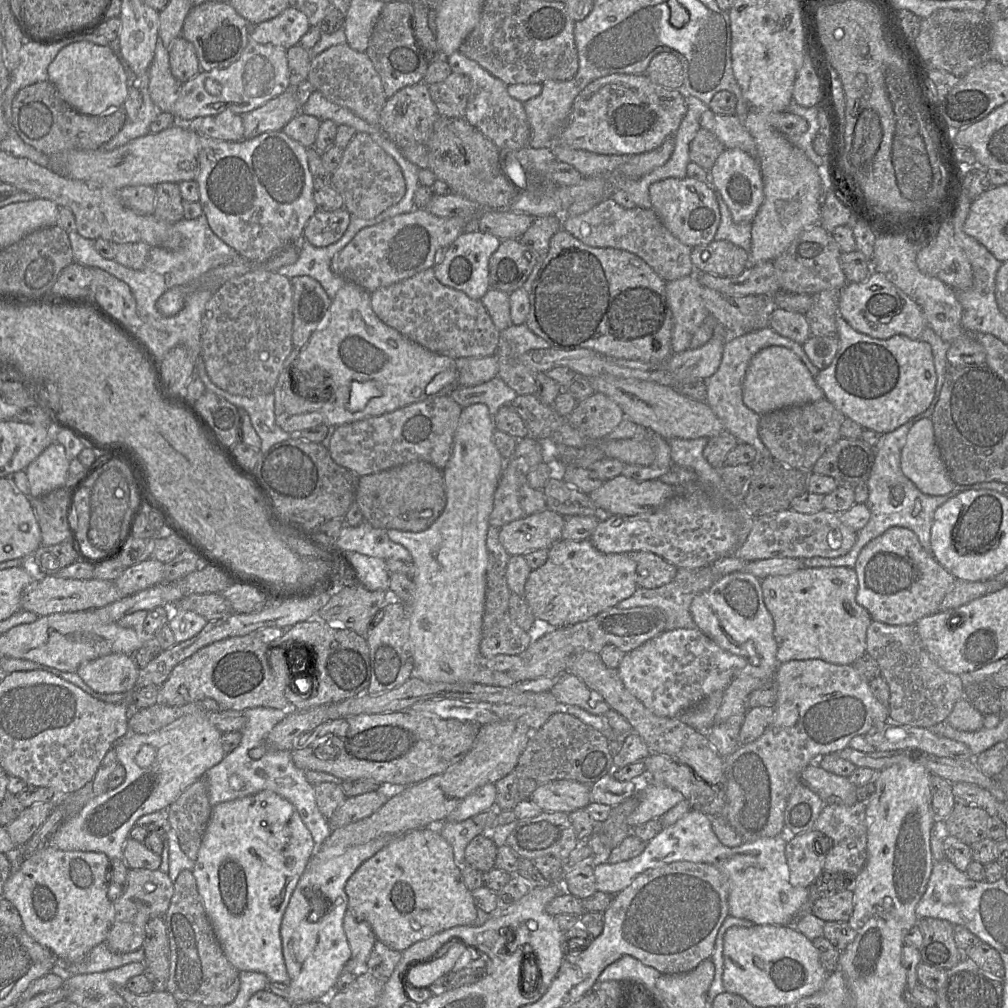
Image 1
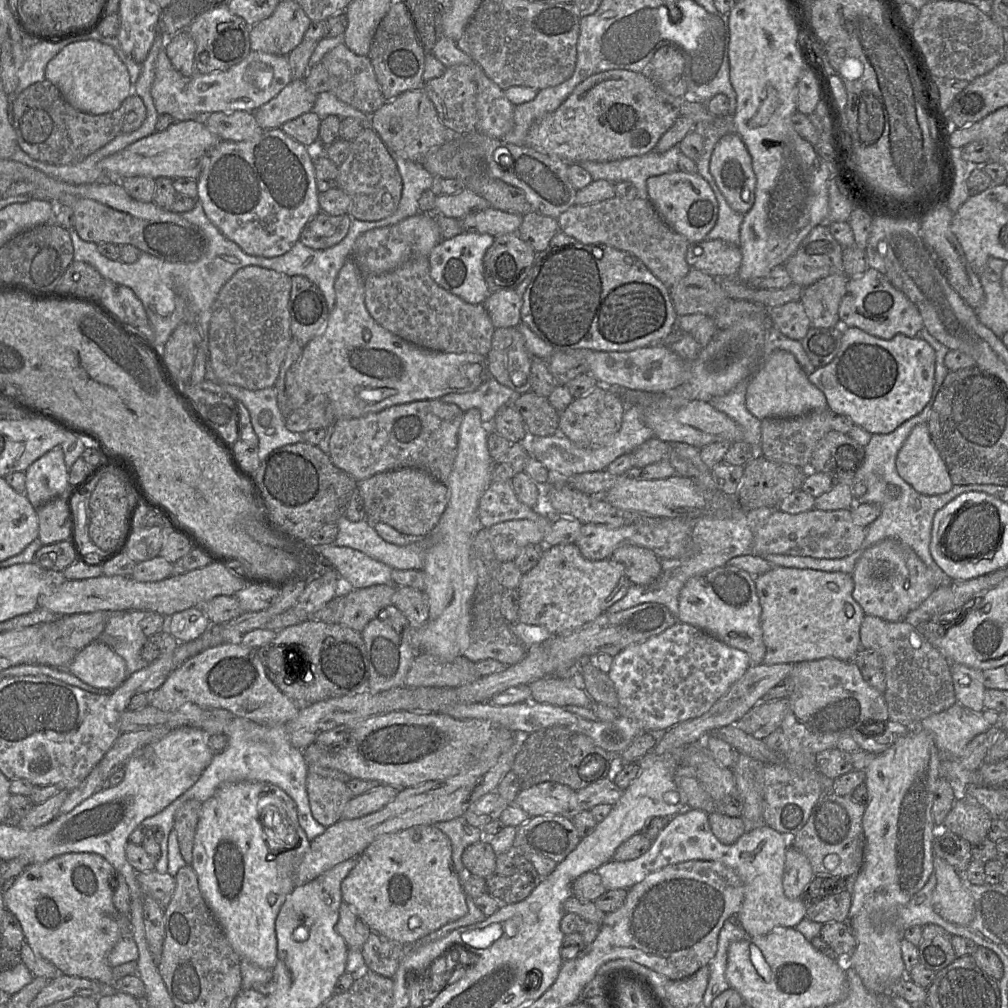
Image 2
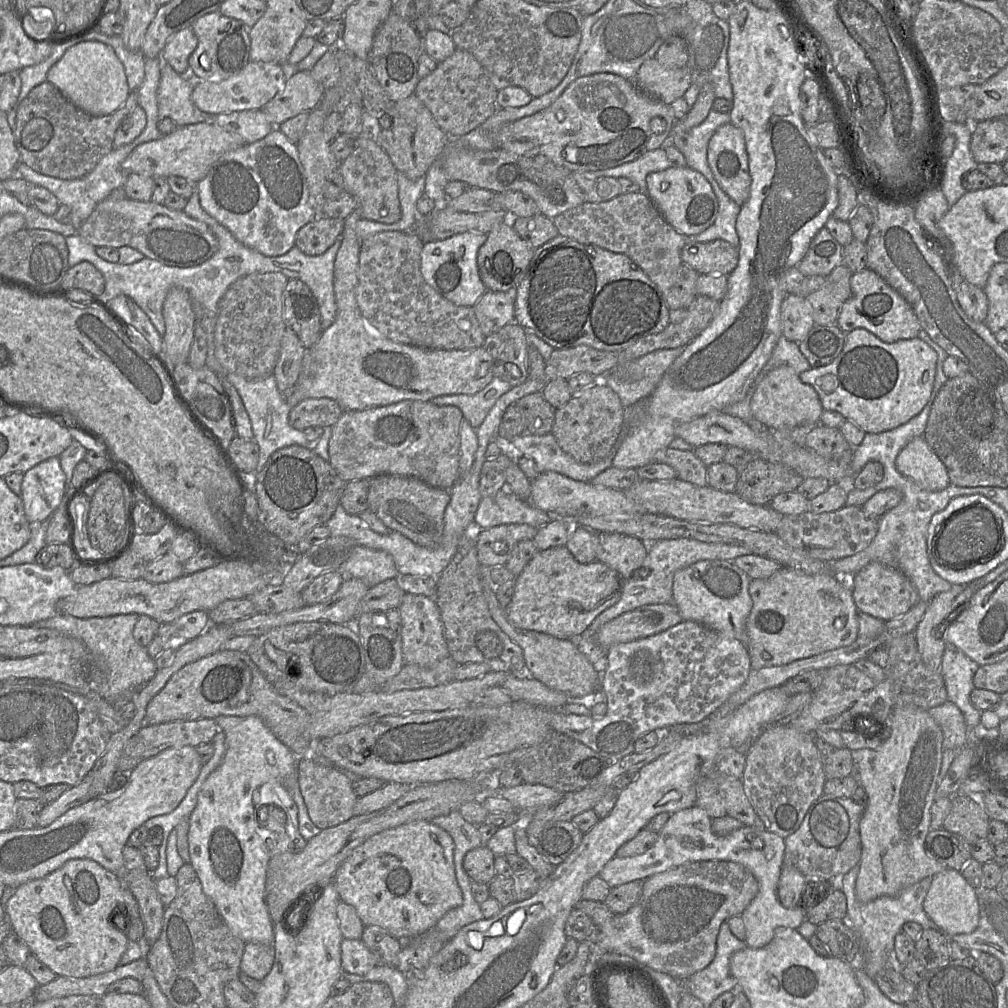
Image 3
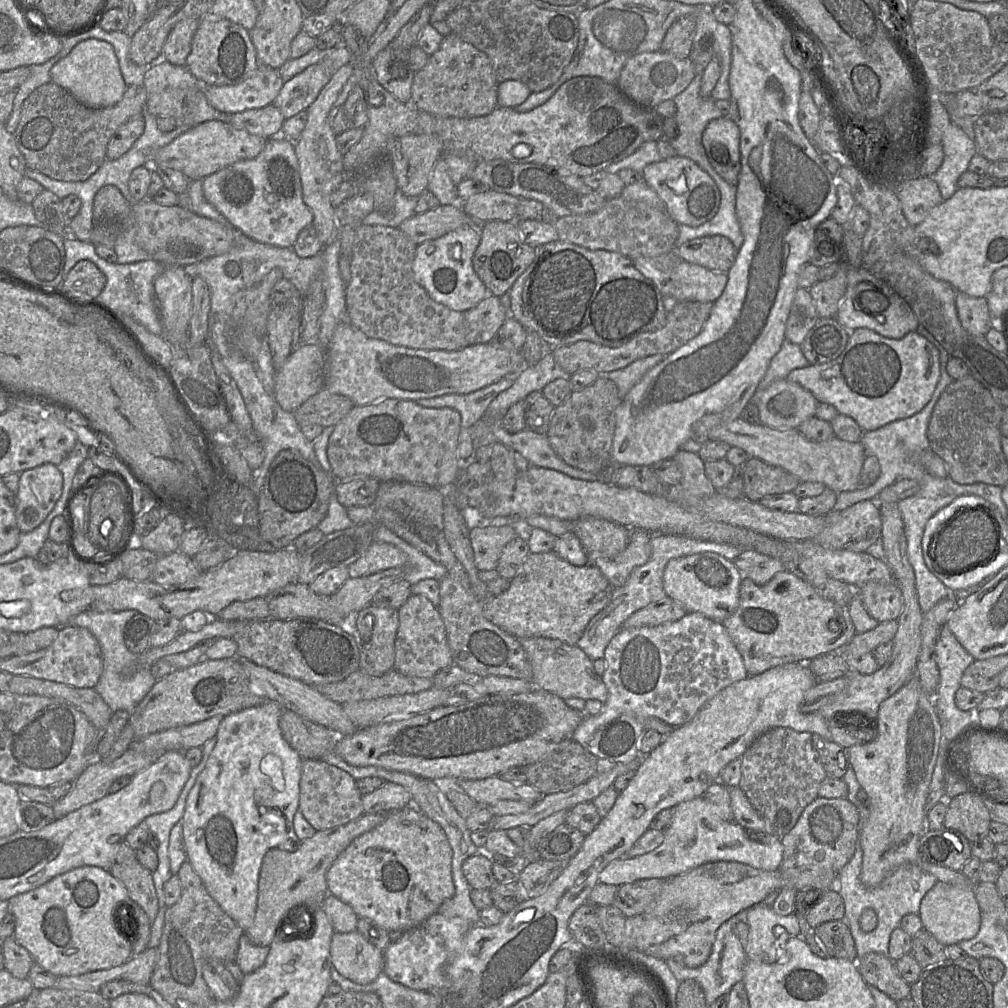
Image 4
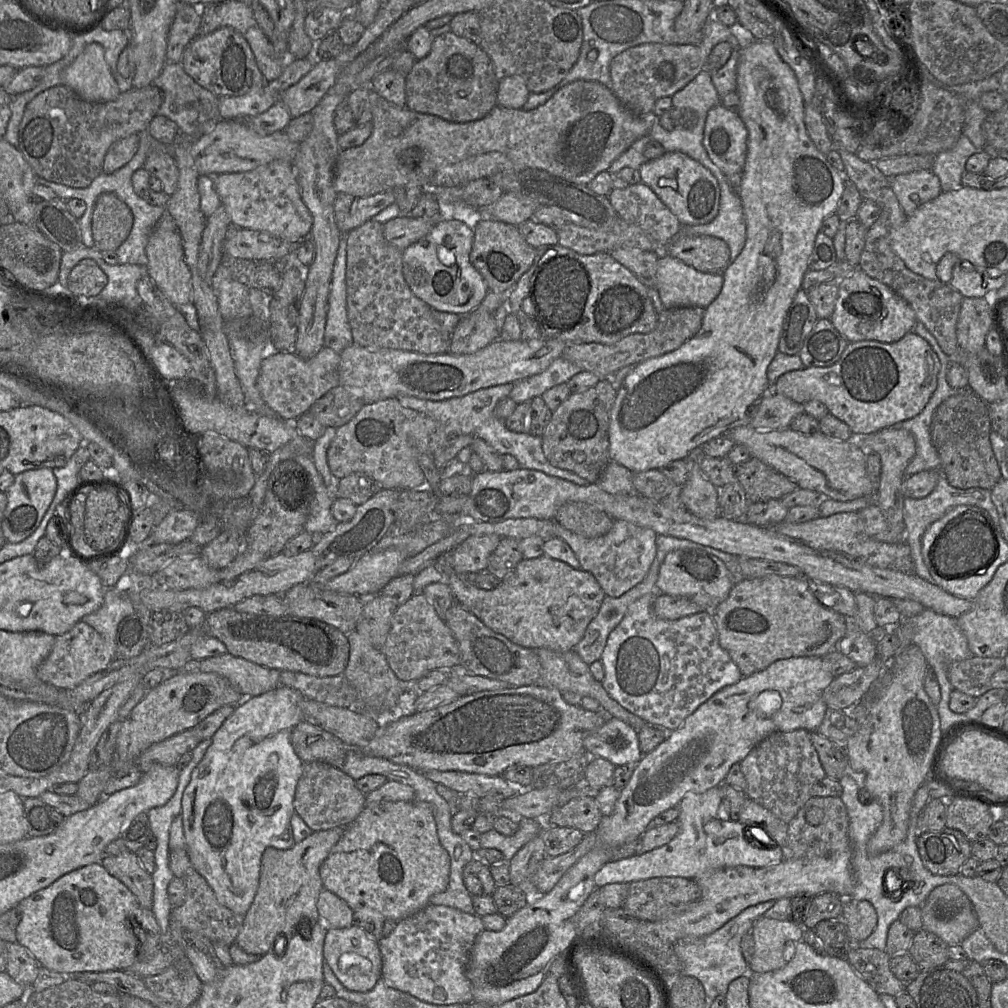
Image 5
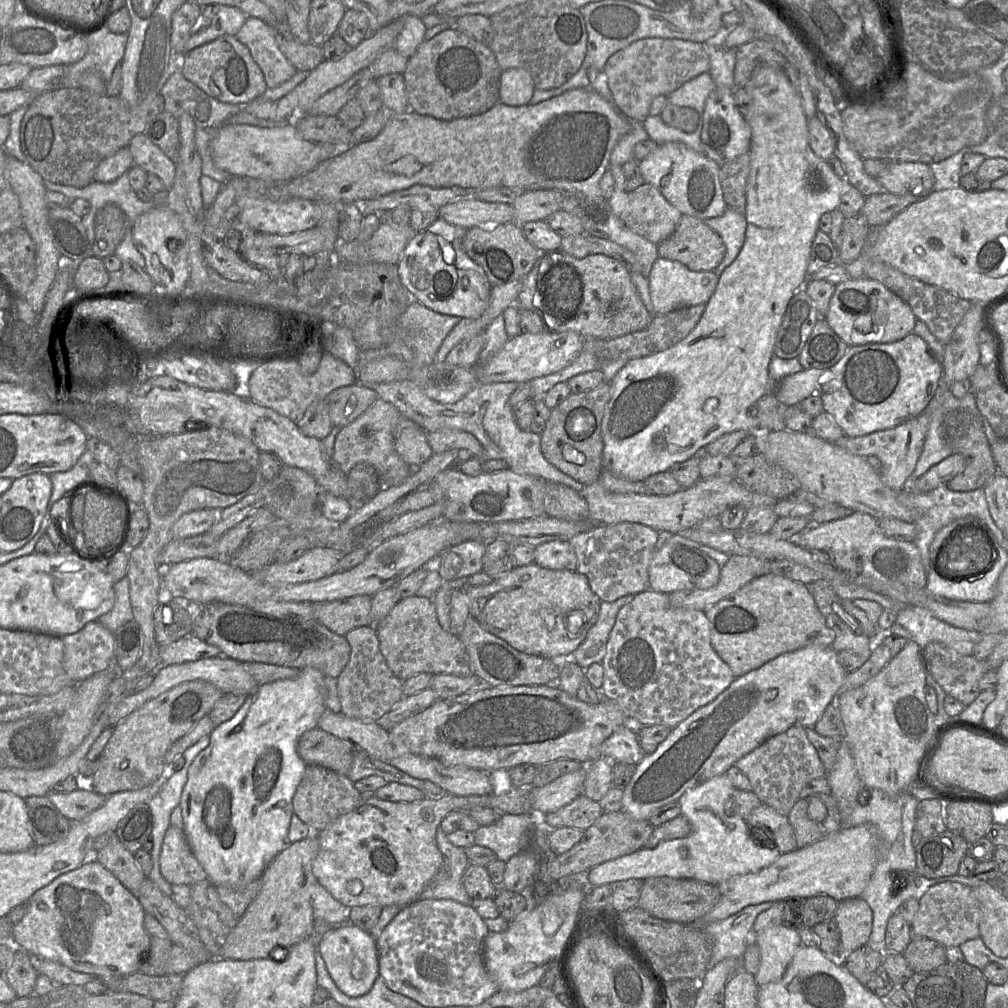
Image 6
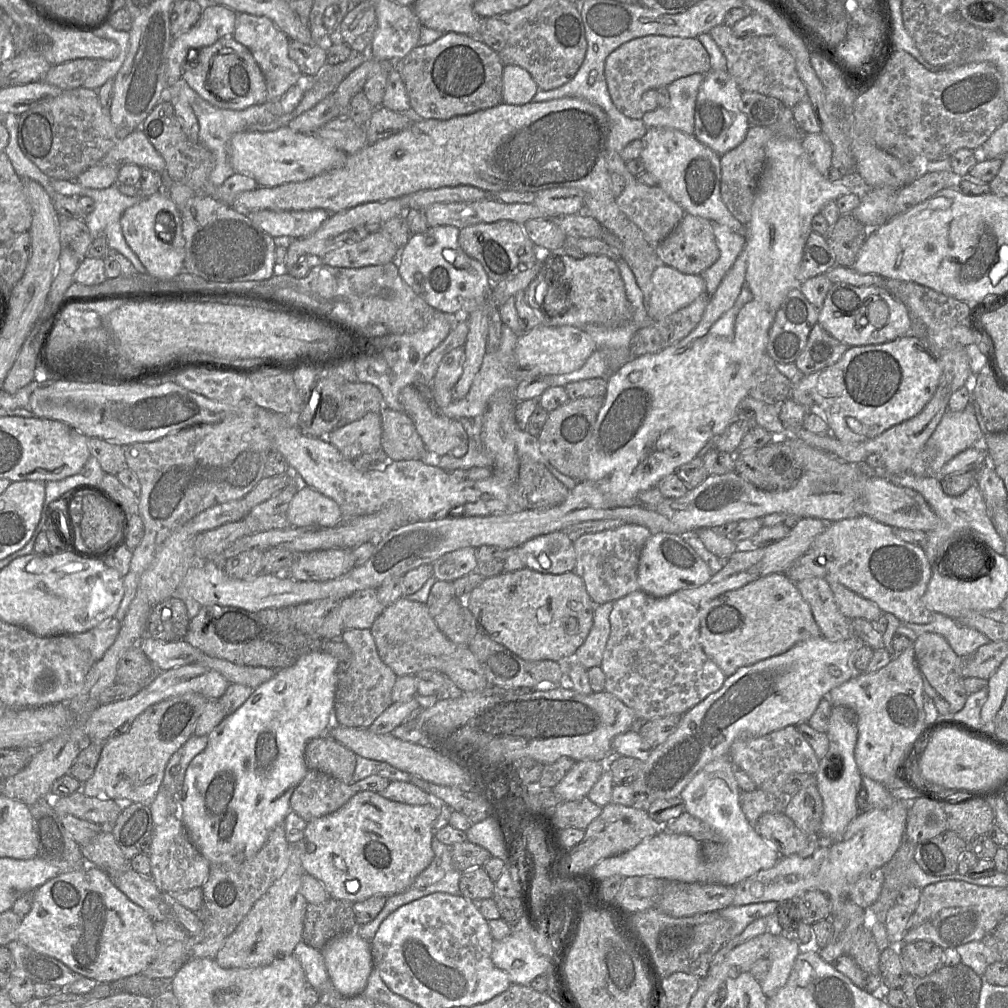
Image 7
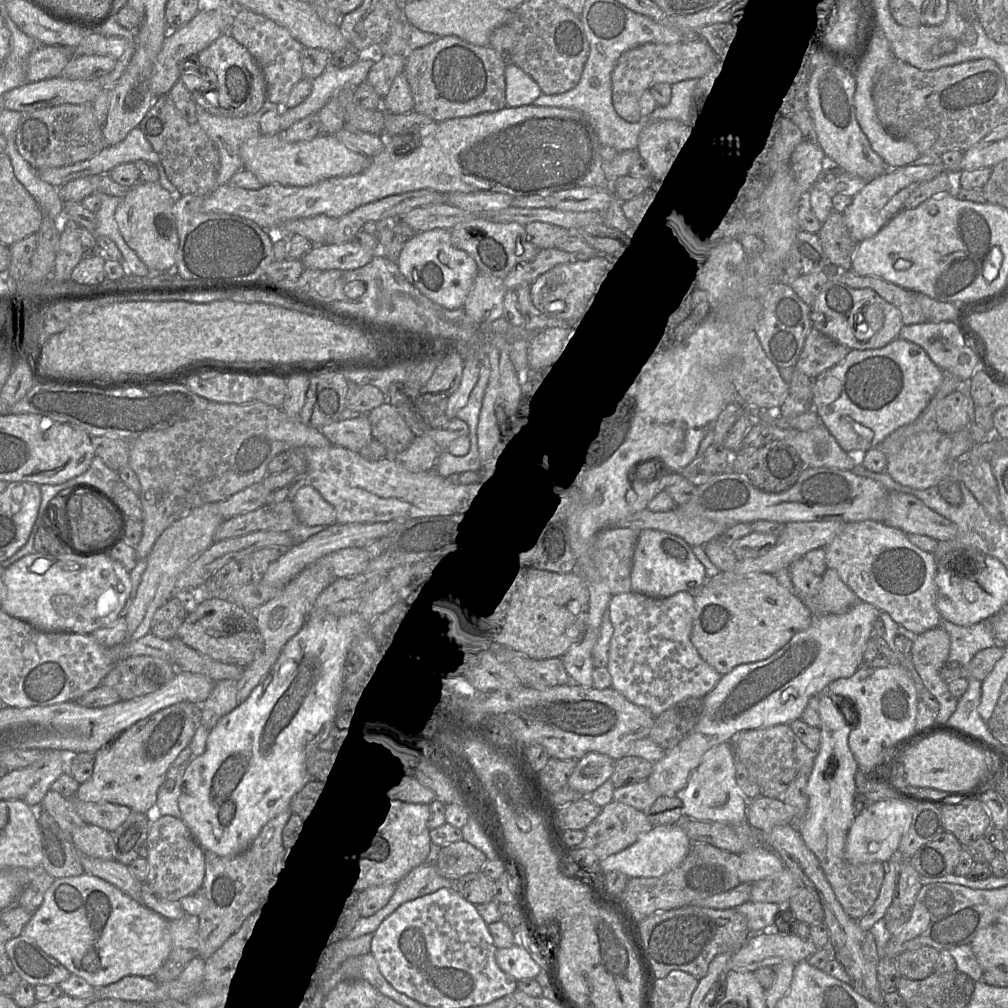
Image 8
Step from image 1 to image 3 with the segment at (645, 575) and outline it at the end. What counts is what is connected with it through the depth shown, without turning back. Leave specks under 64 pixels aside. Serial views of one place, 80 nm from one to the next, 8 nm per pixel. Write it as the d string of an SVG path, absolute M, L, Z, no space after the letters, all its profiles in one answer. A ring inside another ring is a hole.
M605 532L597 535L597 560L615 570L622 579L631 577L646 555L646 542L634 536Z

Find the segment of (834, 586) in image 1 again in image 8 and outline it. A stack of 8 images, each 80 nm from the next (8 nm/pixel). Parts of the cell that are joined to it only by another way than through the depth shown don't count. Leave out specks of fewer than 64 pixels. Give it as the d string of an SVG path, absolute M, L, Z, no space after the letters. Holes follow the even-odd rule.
M752 573L730 584L709 580L694 594L695 614L691 642L701 658L721 676L741 664L765 660L785 646L798 632L810 627L813 615L801 599L782 586L774 574Z

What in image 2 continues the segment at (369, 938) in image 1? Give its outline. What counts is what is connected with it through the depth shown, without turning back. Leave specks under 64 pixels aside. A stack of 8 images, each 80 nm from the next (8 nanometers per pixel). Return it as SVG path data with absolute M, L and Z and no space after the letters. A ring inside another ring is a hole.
M342 902L339 908L339 920L336 930L342 936L349 949L359 950L362 949L372 932L354 909L345 902Z

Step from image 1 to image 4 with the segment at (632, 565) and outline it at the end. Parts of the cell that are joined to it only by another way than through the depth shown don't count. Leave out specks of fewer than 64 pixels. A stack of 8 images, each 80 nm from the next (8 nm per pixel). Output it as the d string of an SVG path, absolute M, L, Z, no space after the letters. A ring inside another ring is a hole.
M553 550L545 553L530 553L509 587L499 595L492 595L482 602L482 611L490 622L517 639L545 637L575 645L589 621L610 601L613 587L600 569L592 564L574 566L562 559Z

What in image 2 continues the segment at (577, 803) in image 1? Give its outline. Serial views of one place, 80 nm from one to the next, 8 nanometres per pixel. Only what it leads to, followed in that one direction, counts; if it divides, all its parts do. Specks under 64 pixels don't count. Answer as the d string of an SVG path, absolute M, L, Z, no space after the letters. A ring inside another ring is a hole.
M547 781L521 789L513 804L530 817L544 814L569 815L570 802L575 792L566 785Z

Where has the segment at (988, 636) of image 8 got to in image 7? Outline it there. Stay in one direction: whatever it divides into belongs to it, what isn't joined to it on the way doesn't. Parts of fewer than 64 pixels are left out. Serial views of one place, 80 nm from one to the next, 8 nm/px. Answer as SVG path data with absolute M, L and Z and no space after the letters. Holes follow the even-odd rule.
M933 613L929 623L905 622L901 624L913 630L917 636L923 633L940 634L959 657L969 656L979 647L990 642L990 639L980 631L940 613Z

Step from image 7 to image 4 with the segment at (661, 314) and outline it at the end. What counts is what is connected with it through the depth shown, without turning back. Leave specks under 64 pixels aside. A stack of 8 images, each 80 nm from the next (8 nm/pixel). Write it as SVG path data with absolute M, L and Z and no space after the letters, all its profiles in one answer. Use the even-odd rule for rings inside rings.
M678 261L671 274L676 302L698 301L714 303L723 293L727 273L712 272L696 264Z

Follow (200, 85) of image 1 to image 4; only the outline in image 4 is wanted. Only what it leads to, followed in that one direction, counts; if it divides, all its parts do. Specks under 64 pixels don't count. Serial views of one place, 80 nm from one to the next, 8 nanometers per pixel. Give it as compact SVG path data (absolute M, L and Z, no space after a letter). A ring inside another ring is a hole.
M259 66L253 75L239 84L203 86L203 92L214 109L234 114L271 105L283 85L277 69Z

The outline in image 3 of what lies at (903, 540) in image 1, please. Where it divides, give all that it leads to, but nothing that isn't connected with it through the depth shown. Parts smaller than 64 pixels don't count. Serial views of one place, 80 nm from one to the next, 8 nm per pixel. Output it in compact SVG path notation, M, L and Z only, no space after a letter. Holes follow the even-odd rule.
M871 562L854 573L850 585L858 611L884 621L902 616L918 602L918 593L904 573L880 562Z

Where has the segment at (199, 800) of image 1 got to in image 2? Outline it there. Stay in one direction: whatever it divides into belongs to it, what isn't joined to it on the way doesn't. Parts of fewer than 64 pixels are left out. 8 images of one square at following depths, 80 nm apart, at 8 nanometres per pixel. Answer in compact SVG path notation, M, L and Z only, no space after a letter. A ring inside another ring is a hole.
M188 800L176 811L174 828L177 832L180 852L187 864L193 862L193 846L197 825L200 819L202 803Z

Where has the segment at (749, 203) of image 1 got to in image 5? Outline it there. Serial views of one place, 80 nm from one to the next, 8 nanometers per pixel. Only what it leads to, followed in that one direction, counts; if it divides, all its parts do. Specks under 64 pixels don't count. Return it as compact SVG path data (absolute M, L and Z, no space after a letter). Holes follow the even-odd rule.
M721 103L712 107L705 120L703 145L725 176L743 172L747 152L747 128L737 112Z

